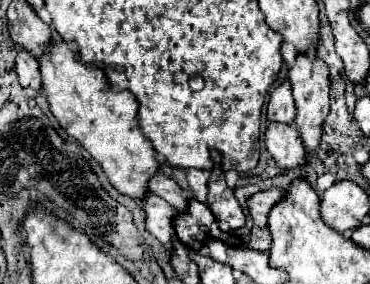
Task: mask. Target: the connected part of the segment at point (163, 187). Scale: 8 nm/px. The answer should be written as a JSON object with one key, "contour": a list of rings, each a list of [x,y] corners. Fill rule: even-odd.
{"contour":[[[158,172],[152,180],[150,180],[150,192],[158,194],[160,198],[164,198],[172,208],[176,208],[180,214],[184,214],[188,210],[188,198],[182,192],[182,188],[170,180],[164,172]]]}

